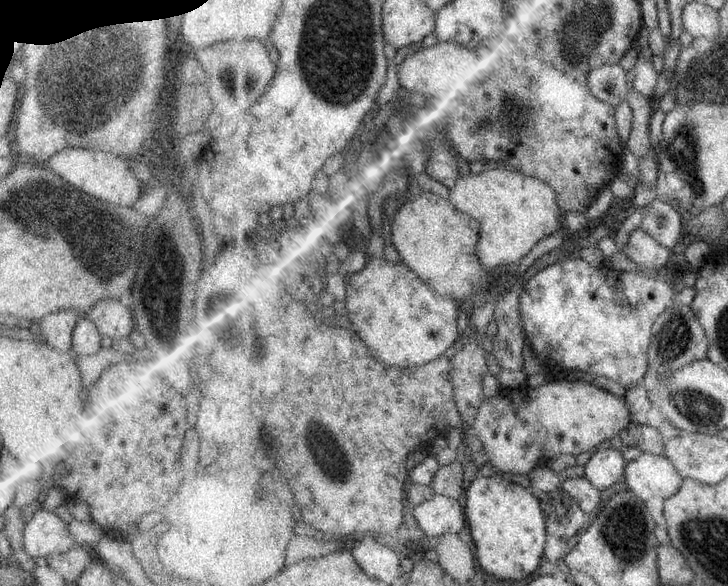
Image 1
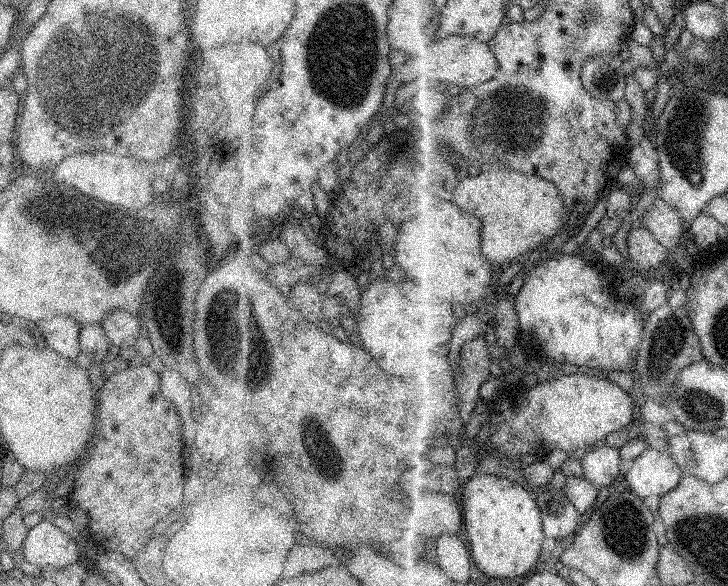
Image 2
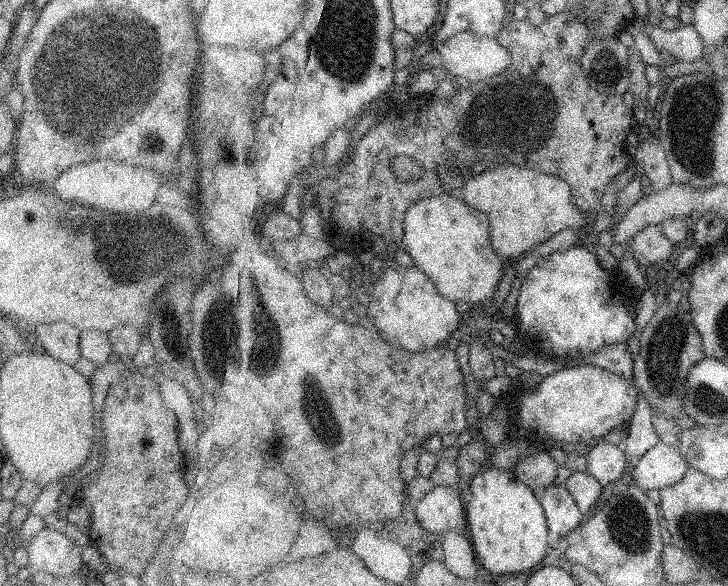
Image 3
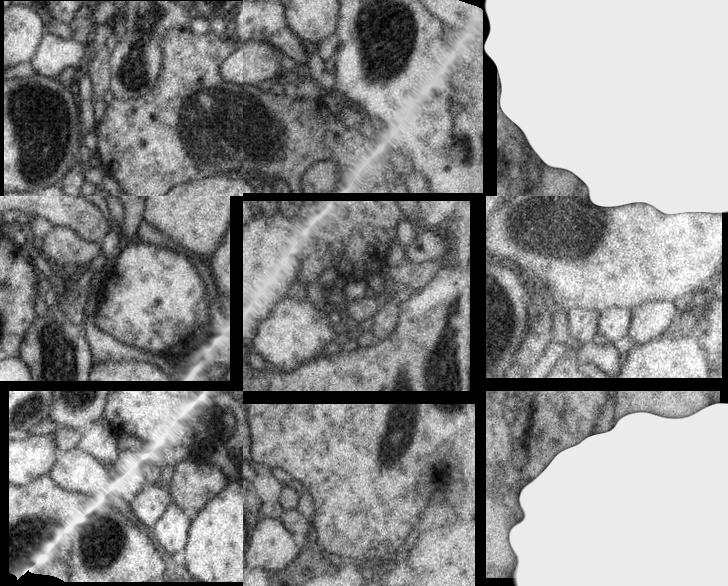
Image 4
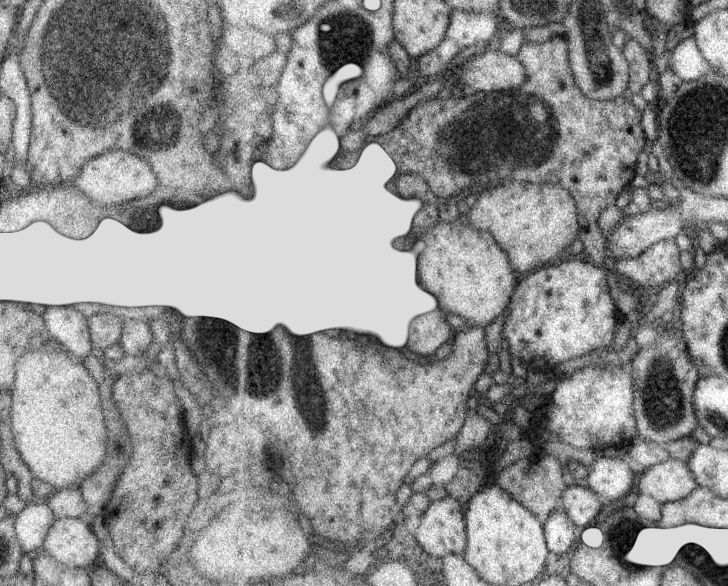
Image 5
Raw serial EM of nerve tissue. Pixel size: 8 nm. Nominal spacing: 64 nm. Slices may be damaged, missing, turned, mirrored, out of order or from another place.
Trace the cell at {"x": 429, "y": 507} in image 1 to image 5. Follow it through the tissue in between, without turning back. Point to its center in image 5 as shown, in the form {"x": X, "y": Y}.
{"x": 443, "y": 530}

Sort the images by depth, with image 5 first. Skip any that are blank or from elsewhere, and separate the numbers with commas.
5, 4, 3, 2, 1

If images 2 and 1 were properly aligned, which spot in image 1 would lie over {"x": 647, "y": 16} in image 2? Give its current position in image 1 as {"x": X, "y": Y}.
{"x": 651, "y": 19}

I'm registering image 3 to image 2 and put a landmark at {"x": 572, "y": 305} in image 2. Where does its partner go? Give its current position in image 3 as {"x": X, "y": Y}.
{"x": 575, "y": 299}

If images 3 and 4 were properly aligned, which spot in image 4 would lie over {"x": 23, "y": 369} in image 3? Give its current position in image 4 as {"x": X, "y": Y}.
{"x": 689, "y": 348}

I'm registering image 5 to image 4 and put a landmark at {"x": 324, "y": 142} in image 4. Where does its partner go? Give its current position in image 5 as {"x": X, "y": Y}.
{"x": 405, "y": 150}

